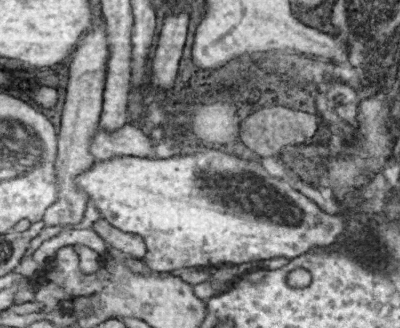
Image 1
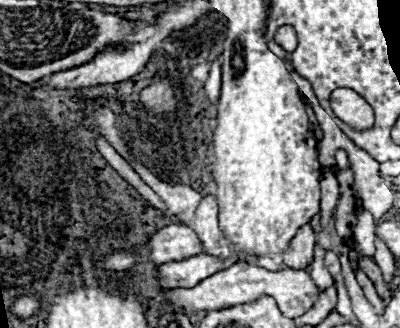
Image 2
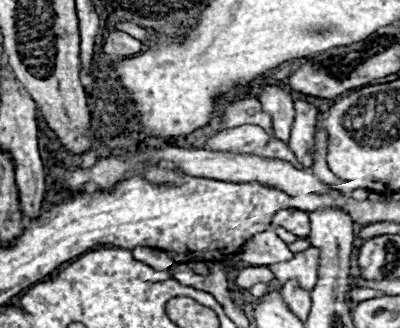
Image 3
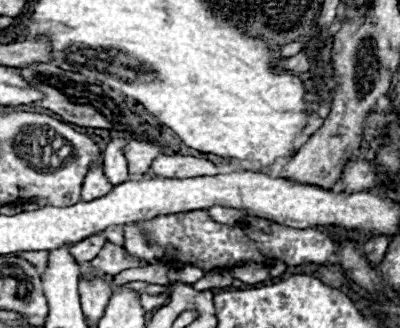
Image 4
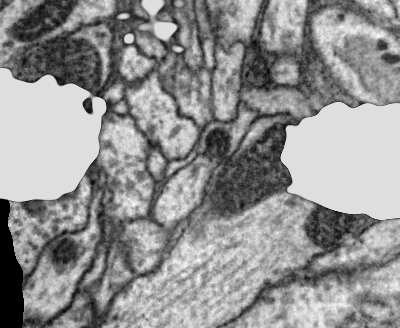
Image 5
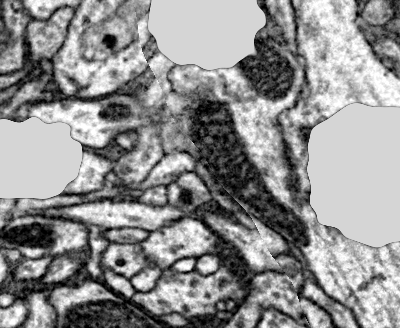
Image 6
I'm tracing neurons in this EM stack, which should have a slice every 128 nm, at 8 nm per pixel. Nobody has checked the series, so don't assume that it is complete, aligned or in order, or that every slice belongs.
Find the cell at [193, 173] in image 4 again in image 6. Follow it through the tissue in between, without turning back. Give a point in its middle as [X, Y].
[262, 254]

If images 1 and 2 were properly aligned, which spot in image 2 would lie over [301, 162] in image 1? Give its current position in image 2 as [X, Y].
[187, 75]

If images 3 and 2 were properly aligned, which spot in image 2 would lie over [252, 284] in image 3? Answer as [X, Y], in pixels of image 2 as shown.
[355, 203]

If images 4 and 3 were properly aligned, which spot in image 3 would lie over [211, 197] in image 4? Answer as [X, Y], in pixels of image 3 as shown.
[197, 174]

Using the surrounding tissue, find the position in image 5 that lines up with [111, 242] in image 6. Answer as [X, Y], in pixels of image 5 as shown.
[162, 72]

